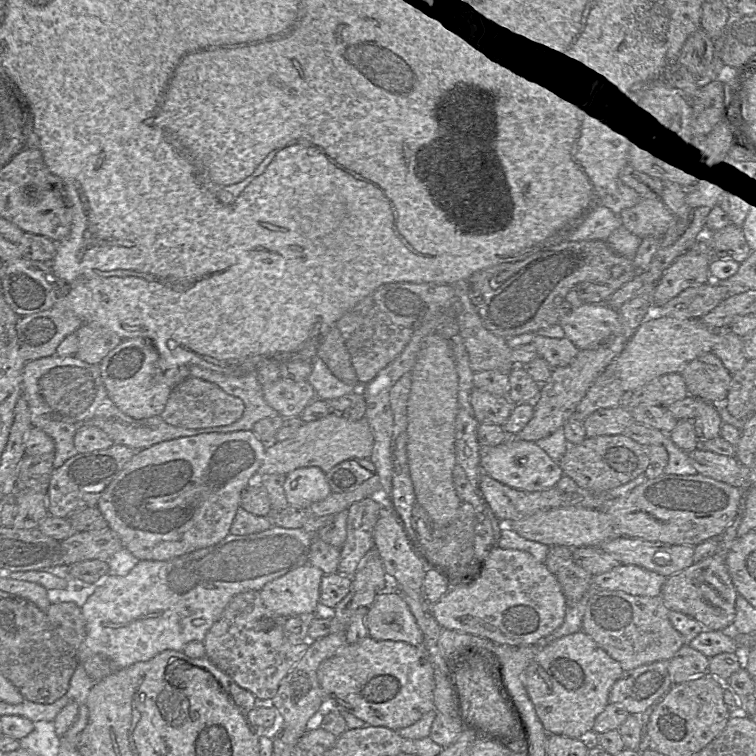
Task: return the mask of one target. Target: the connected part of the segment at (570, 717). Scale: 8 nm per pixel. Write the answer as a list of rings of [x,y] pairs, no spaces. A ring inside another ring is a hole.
[[[580,630],[538,648],[523,672],[523,682],[548,735],[592,738],[595,719],[610,703],[610,690],[623,672],[618,661]]]

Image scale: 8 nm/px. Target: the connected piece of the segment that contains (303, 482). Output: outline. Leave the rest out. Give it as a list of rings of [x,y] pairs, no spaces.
[[[318,467],[297,468],[286,475],[284,491],[288,505],[307,509],[331,492],[325,472]]]

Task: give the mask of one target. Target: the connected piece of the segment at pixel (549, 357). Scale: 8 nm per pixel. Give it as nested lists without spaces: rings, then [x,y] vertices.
[[[536,334],[532,344],[552,370],[568,365],[579,352],[579,349],[568,338],[549,338]]]

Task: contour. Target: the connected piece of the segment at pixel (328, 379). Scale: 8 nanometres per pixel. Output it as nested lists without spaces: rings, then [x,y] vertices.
[[[319,357],[312,361],[312,370],[307,381],[314,388],[317,399],[327,401],[359,390],[358,386],[339,380]]]

